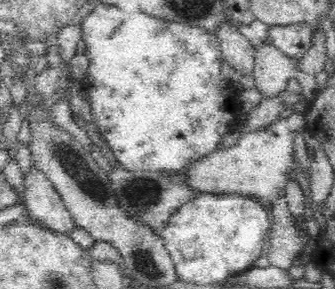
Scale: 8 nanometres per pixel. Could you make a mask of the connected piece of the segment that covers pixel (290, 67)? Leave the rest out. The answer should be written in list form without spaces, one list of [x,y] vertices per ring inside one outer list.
[[[269,40],[256,49],[253,78],[255,88],[263,94],[263,98],[277,97],[286,90],[286,82],[290,78],[297,79],[302,87],[301,94],[311,103],[317,94],[317,81],[312,74],[306,74],[299,68],[298,59],[286,56],[278,47],[269,43]]]

